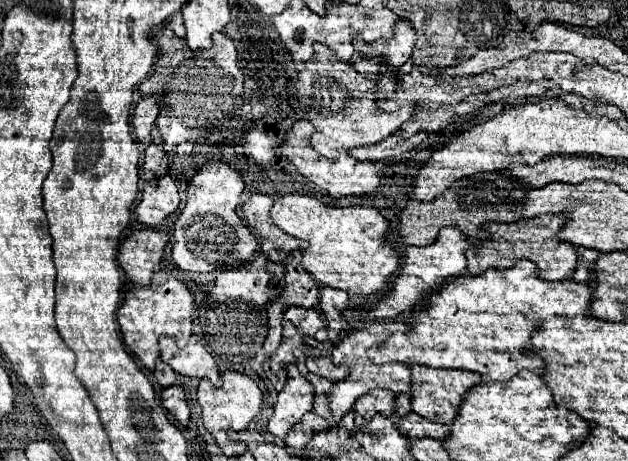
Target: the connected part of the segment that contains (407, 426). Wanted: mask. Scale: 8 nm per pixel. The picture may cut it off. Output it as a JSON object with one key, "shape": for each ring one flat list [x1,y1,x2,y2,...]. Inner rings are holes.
{"shape":[[409,413,405,417,395,417,395,423,411,439,433,437,433,439,441,439,443,441,445,437,449,437,449,427,437,425,437,423,431,423,431,421,425,421,417,413]]}

